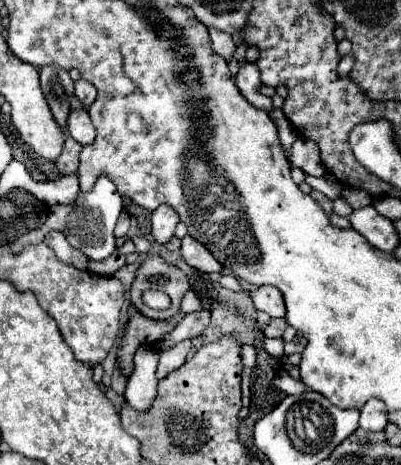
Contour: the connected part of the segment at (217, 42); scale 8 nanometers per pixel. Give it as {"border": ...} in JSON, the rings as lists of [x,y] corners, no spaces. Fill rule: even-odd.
{"border":[[[210,28],[210,40],[212,40],[212,50],[216,50],[222,58],[230,60],[234,50],[236,50],[236,44],[232,42],[232,38],[224,32],[220,32],[218,28]]]}

